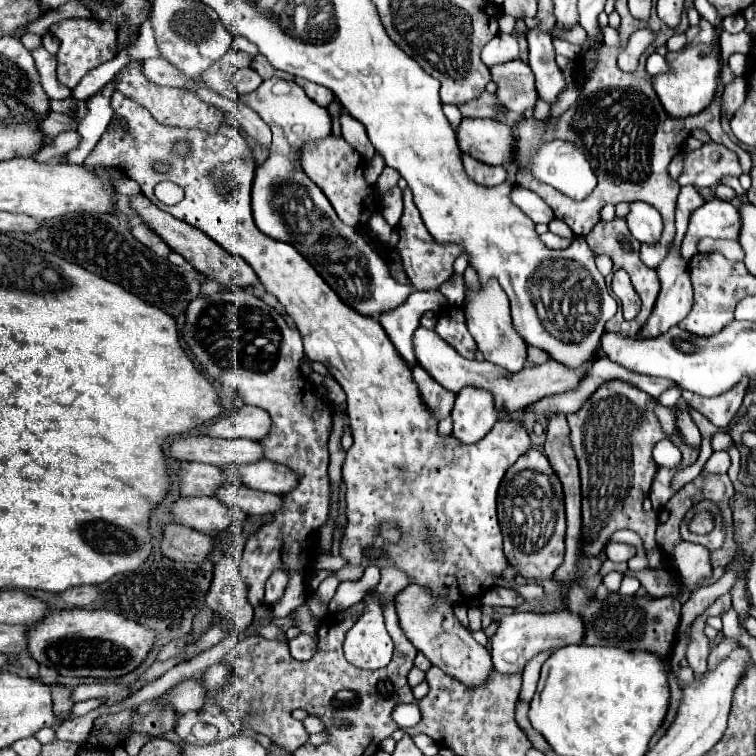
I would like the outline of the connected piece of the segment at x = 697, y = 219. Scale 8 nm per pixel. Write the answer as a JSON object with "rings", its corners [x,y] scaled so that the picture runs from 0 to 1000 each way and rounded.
{"rings":[[[942,263],[915,279],[913,298],[902,319],[901,337],[913,344],[922,335],[923,316],[974,316],[979,306],[979,290],[974,274],[966,266]]]}

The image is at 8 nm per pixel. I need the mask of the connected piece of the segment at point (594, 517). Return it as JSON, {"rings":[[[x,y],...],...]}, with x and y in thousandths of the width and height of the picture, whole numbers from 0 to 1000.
{"rings":[[[804,507],[804,512],[794,512],[794,517],[788,517],[788,522],[783,522],[783,528],[778,528],[778,533],[772,533],[772,538],[762,544],[762,549],[751,552],[754,583],[765,607],[767,634],[770,634],[770,716],[775,737],[791,734],[802,721],[802,716],[807,713],[807,708],[820,700],[841,702],[852,716],[852,726],[870,724],[865,713],[868,679],[849,676],[849,665],[852,660],[857,660],[865,628],[870,623],[870,615],[862,610],[862,594],[878,578],[889,581],[899,570],[894,565],[886,575],[878,573],[865,546],[868,536],[870,530],[860,525],[854,525],[852,533],[852,520],[841,512],[831,512],[828,507]]]}

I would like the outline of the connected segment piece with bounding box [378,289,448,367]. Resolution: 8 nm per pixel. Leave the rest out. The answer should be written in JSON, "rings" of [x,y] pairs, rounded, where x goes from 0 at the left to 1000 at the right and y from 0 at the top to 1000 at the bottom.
{"rings":[[[579,382],[577,385],[548,385],[529,406],[511,411],[500,419],[521,462],[542,485],[550,480],[545,443],[556,433],[556,417],[561,417],[563,411],[582,411],[590,403],[593,398]]]}

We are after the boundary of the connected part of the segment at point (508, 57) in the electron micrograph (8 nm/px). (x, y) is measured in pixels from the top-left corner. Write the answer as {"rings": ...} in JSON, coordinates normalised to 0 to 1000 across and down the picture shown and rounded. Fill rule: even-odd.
{"rings":[[[659,44],[638,65],[638,81],[648,89],[656,83],[669,83],[685,75],[685,54],[680,46]]]}

